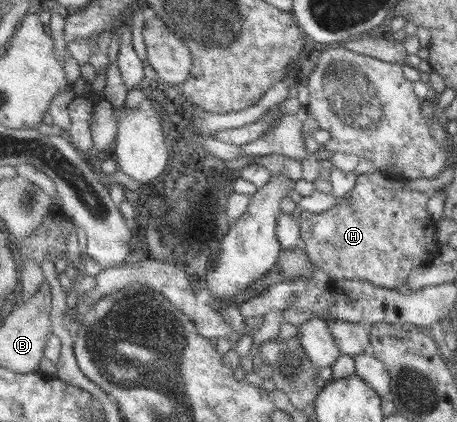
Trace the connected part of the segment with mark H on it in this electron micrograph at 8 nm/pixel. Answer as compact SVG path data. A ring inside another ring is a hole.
M380 172L366 173L357 177L355 190L349 192L345 197L351 198L351 203L337 204L334 208L327 210L326 212L316 214L310 211L302 211L300 213L299 225L301 226L301 235L303 245L309 254L310 260L320 269L323 270L331 279L339 281L340 279L346 280L358 280L362 282L368 282L374 286L380 288L386 288L390 290L401 291L404 287L406 277L413 268L420 268L423 265L428 265L430 262L436 261L439 258L440 244L436 240L435 222L431 216L426 214L425 208L427 200L429 199L428 192L419 192L411 190L407 187L407 182L400 182L400 180L394 180L394 177L385 177Z

